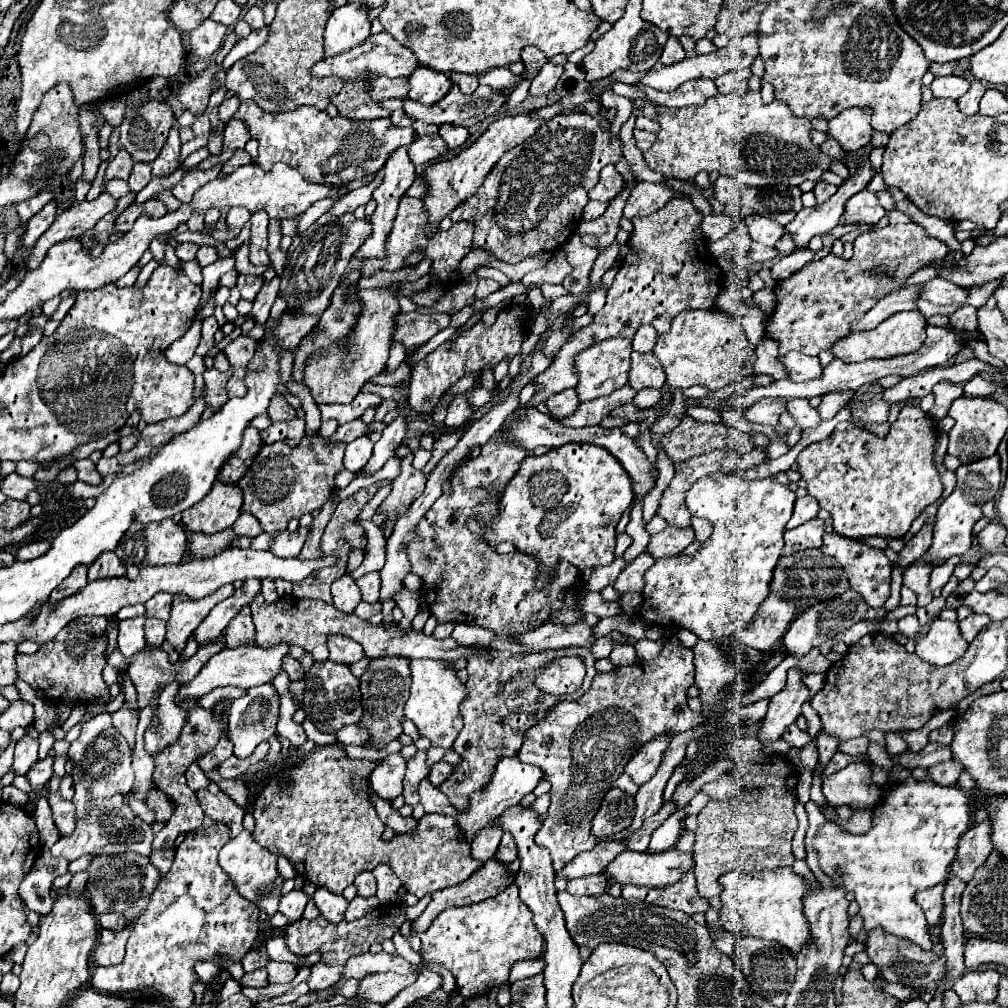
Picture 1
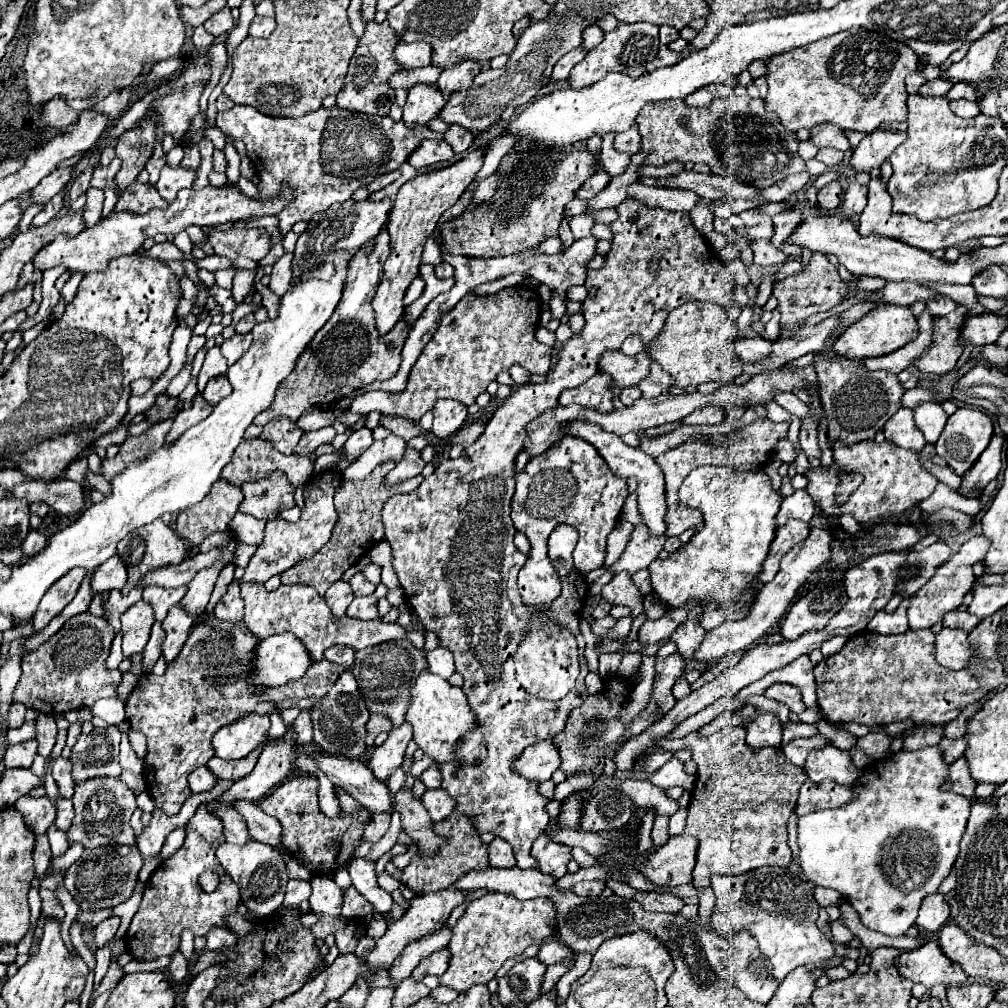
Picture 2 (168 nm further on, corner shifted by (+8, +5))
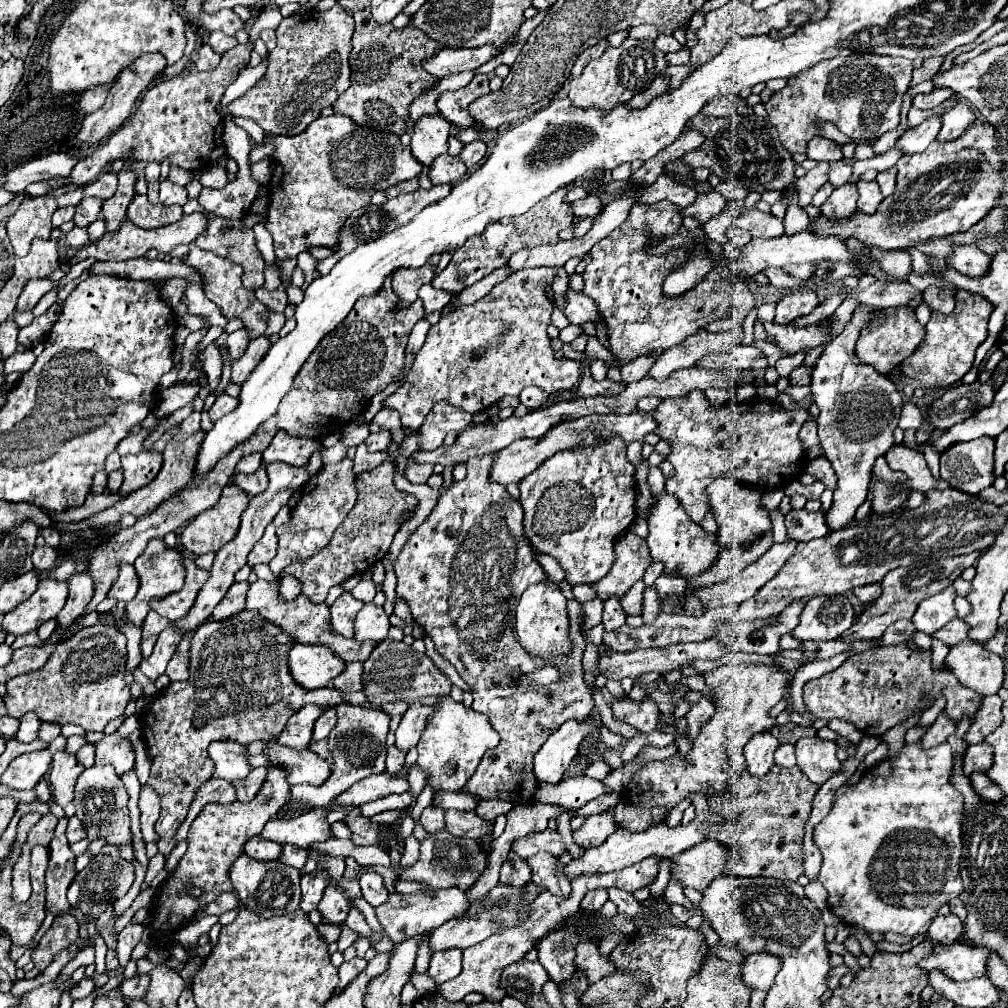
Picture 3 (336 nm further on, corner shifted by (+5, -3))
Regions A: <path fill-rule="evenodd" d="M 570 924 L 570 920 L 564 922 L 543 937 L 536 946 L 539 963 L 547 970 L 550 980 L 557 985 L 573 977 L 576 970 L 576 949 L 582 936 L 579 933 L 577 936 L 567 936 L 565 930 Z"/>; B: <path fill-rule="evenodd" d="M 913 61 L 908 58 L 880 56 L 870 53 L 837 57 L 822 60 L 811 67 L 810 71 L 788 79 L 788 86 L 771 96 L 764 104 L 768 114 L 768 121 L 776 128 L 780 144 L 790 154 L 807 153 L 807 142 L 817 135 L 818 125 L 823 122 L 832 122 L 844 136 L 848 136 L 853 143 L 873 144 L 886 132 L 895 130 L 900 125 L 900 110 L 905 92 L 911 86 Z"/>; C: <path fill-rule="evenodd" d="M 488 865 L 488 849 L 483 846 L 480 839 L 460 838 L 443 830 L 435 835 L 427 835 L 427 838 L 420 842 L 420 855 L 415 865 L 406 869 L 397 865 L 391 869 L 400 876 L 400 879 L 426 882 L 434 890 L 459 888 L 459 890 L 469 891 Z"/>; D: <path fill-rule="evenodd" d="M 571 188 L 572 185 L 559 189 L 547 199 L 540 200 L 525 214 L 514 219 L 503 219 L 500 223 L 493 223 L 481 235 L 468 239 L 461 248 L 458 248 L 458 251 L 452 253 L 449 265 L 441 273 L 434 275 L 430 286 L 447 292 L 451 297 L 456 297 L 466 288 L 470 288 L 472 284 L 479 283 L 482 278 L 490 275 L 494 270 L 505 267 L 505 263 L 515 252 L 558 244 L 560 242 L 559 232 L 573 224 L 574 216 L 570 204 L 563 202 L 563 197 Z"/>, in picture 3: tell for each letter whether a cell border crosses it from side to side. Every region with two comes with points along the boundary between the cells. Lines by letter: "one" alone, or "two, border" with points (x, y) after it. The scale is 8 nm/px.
A: one
B: one
C: one
D: one

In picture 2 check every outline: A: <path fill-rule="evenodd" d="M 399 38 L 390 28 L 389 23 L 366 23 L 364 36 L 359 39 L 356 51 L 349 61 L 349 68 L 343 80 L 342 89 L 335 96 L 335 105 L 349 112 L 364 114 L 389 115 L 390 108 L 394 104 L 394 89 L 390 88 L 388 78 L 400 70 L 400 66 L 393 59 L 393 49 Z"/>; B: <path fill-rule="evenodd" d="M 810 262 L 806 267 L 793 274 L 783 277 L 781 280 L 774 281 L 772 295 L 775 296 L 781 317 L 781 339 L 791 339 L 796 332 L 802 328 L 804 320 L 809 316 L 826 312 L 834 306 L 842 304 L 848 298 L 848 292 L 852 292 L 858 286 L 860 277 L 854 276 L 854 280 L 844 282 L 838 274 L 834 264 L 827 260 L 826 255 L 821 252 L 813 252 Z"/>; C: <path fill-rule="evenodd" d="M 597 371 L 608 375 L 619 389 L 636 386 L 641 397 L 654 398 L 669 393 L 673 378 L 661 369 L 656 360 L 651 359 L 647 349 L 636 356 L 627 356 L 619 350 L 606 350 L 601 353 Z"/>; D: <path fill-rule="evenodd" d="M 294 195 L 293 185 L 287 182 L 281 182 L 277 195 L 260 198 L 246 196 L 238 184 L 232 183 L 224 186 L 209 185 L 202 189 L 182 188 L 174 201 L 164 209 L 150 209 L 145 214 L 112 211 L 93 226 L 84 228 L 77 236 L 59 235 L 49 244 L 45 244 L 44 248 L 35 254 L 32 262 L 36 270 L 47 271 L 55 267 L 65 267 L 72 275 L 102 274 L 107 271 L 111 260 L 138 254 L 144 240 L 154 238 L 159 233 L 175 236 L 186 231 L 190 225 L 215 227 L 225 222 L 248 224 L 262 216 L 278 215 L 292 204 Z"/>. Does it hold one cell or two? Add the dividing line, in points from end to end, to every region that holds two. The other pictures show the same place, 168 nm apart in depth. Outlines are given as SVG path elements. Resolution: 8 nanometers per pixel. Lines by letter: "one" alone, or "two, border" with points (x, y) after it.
A: one
B: one
C: two, border (651, 359), (648, 362), (648, 370), (645, 376), (634, 384)
D: one

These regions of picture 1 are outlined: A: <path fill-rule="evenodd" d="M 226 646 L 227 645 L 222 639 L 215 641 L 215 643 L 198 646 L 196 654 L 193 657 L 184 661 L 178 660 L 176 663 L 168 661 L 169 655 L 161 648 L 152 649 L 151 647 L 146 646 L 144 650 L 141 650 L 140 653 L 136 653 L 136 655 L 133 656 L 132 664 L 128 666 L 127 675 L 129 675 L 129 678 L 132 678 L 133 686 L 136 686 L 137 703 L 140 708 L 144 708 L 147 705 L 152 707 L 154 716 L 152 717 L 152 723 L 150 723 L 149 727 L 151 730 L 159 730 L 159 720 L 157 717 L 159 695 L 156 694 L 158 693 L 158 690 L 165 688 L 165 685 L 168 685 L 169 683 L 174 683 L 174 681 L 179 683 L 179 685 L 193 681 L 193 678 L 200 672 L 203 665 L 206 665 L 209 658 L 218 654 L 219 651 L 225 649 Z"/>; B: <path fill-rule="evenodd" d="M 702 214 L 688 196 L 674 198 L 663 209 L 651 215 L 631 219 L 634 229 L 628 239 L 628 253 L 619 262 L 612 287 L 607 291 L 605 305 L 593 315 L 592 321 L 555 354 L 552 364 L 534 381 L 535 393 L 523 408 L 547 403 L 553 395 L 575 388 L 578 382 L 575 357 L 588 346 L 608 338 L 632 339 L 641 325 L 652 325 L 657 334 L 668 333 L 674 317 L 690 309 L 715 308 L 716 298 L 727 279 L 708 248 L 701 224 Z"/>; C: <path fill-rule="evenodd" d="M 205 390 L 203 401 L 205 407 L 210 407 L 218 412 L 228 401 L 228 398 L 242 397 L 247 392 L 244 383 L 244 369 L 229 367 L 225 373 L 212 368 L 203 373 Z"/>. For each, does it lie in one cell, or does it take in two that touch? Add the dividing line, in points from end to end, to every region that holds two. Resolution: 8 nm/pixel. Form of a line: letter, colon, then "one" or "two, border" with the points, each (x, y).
A: one
B: one
C: two, border (235, 369), (225, 383), (225, 392), (229, 397)

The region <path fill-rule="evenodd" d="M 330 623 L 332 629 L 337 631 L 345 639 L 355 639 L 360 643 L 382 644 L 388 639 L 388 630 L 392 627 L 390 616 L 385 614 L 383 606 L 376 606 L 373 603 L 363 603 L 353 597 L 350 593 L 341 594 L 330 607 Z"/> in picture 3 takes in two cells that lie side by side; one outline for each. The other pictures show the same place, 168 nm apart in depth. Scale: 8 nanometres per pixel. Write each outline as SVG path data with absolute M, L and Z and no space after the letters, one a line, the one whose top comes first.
M350 593L341 594L330 607L332 629L345 639L354 639L355 617L363 606L364 603L355 599Z
M364 603L355 617L354 639L360 643L382 644L388 639L388 630L392 627L390 616L385 614L383 606L376 606L373 603Z

